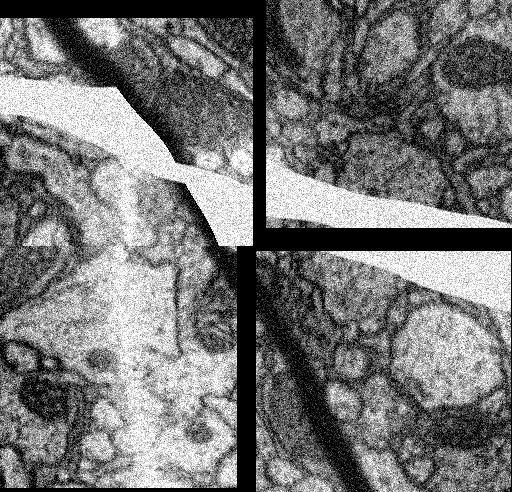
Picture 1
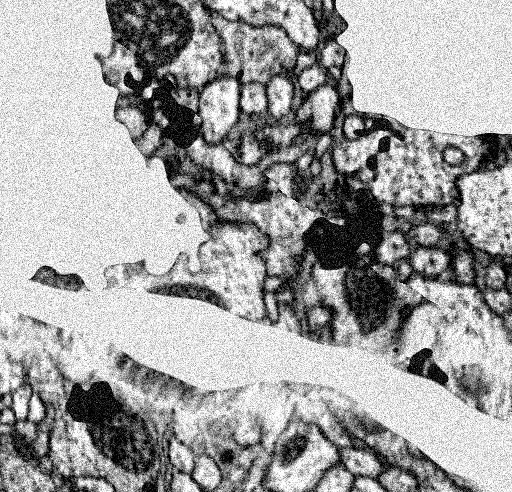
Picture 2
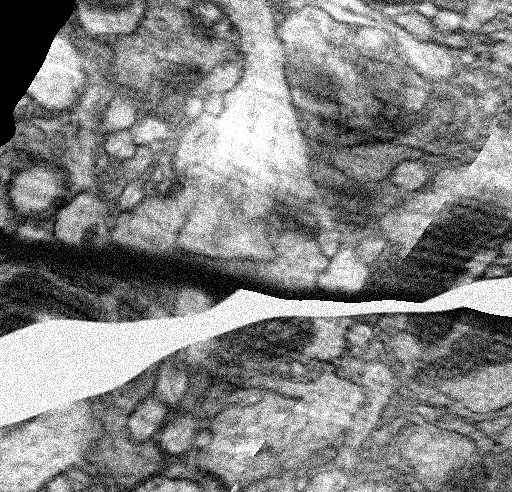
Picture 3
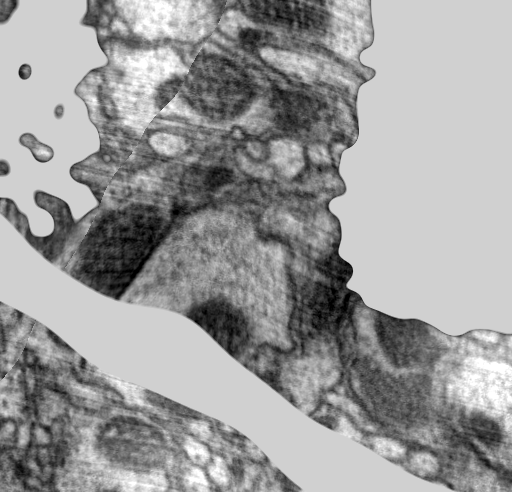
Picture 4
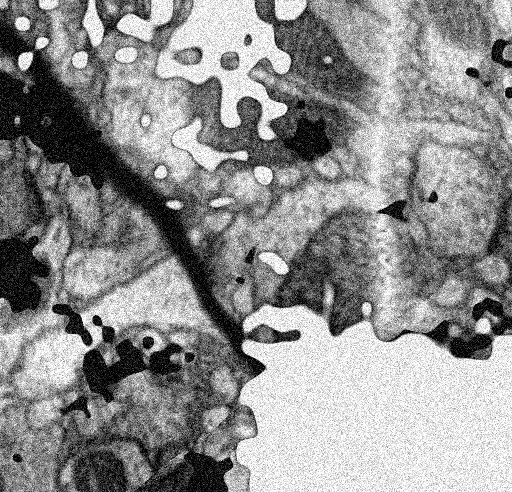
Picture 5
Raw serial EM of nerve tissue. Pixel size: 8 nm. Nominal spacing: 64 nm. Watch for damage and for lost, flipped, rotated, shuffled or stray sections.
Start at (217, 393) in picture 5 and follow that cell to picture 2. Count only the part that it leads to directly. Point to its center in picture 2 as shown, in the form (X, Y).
(182, 459)

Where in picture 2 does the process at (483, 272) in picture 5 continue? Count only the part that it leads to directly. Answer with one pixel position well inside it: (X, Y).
(427, 234)

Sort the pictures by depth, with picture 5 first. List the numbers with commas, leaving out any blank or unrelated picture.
5, 3, 1, 4, 2

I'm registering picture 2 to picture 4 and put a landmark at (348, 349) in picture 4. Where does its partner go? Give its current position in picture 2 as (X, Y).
(315, 321)

